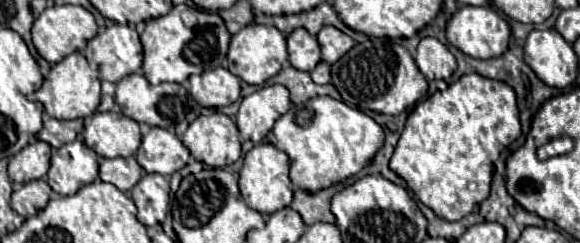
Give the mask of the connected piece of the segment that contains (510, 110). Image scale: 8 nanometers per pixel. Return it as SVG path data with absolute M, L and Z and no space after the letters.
M466 74L446 90L438 90L420 102L408 116L406 128L390 158L390 170L396 172L422 204L432 208L438 218L460 220L472 212L490 194L494 162L501 151L520 136L520 120L516 108L516 94L504 82L484 78L480 74Z

